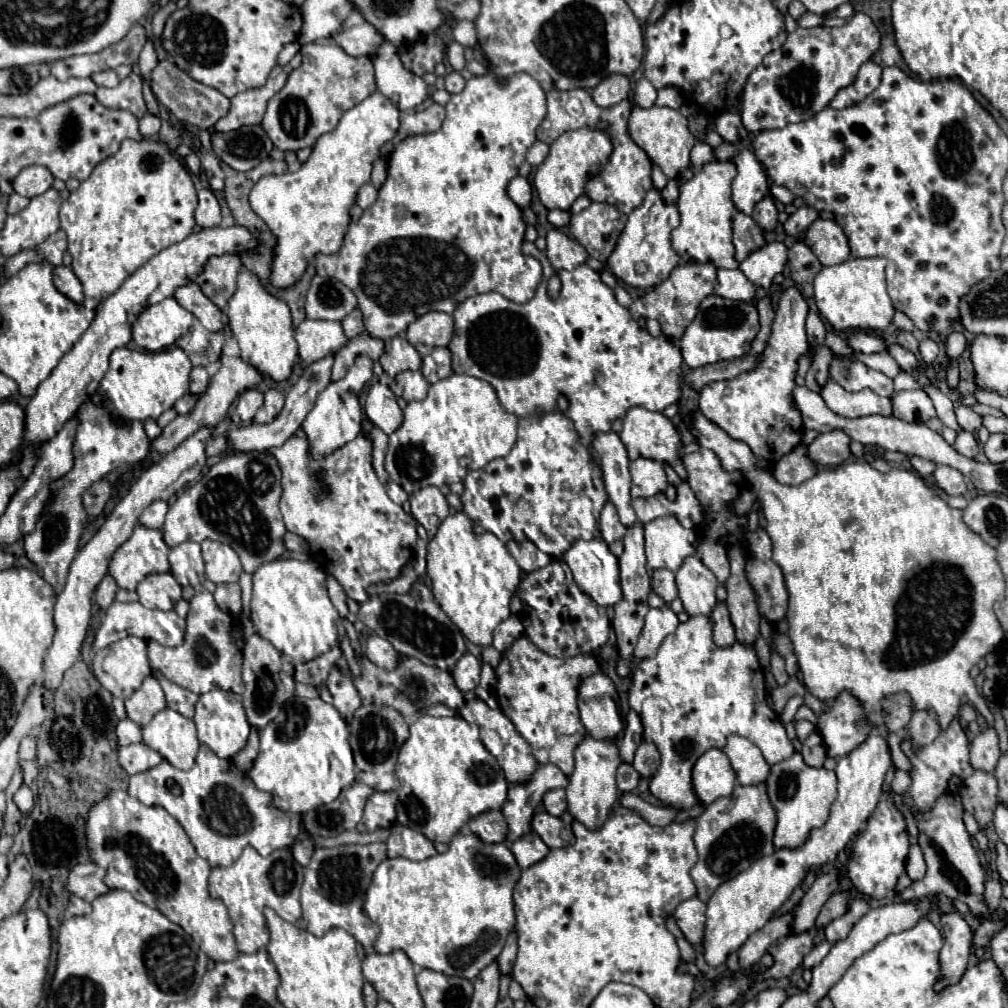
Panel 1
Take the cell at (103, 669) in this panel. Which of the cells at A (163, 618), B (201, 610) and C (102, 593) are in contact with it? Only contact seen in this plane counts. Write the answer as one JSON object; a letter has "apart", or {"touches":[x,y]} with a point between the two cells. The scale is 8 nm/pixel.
{"A":{"touches":[121,639]},"B":{"touches":[147,655]},"C":"apart"}

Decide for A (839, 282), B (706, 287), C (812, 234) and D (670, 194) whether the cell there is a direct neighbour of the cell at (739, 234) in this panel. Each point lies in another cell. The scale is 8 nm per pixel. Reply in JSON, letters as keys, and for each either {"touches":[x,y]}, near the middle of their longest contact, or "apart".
{"A":"apart","B":"apart","C":"apart","D":"apart"}

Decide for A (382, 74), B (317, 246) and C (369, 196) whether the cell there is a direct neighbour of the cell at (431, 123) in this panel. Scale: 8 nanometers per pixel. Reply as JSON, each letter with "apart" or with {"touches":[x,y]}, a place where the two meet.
{"A":{"touches":[410,110]},"B":{"touches":[398,126]},"C":"apart"}

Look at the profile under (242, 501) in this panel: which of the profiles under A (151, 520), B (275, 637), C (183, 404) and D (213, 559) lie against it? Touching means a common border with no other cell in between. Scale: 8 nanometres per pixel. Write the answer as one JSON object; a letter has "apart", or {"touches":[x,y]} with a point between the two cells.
{"A":{"touches":[166,515]},"B":{"touches":[267,561]},"C":"apart","D":{"touches":[224,543]}}

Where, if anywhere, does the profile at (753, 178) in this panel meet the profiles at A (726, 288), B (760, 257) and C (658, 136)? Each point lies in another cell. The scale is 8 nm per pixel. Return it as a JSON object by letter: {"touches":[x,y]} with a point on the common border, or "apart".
{"A":"apart","B":"apart","C":"apart"}

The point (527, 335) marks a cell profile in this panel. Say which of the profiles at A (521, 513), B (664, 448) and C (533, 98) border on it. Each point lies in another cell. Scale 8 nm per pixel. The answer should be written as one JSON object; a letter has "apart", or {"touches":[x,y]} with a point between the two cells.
{"A":{"touches":[575,430]},"B":{"touches":[642,407]},"C":{"touches":[504,295]}}

